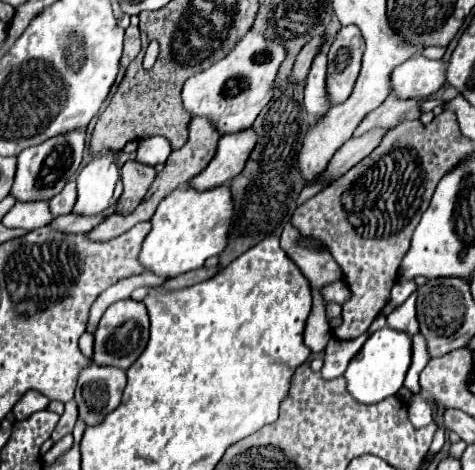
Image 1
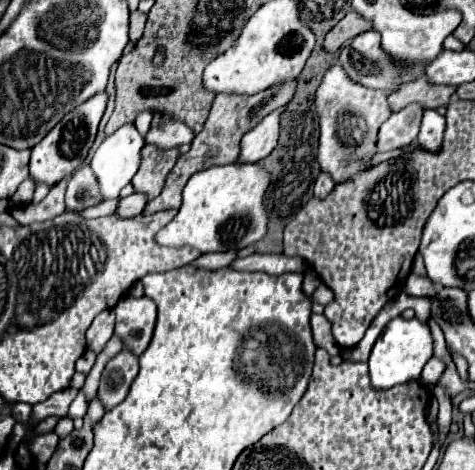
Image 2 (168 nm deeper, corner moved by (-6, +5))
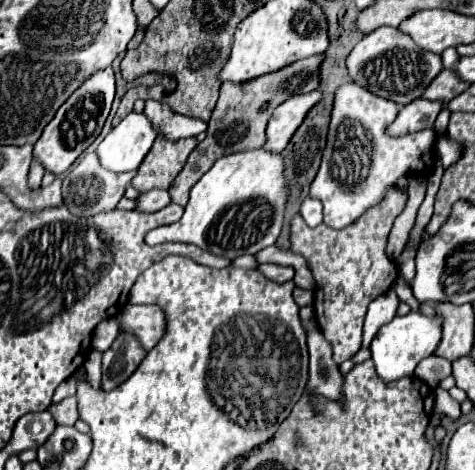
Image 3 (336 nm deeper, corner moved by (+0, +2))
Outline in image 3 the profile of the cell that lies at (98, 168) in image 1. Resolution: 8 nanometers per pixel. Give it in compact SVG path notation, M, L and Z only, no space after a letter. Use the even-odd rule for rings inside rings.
M130 113L102 139L96 149L98 161L112 173L136 171L156 137L158 133L142 113Z

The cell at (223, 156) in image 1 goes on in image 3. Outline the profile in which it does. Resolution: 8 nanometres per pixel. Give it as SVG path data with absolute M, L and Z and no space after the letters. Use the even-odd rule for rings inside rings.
M310 91L306 95L294 95L282 105L278 105L266 127L264 151L280 153L288 145L300 121L304 121L304 113L308 113L308 109L316 105L316 101L320 101L320 91Z

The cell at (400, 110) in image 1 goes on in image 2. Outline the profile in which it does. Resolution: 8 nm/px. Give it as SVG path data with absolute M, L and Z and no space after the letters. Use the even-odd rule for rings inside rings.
M418 78L410 84L404 84L398 92L388 94L388 102L394 112L414 102L418 102L424 108L440 108L448 104L454 92L456 92L454 86L434 86L426 78Z

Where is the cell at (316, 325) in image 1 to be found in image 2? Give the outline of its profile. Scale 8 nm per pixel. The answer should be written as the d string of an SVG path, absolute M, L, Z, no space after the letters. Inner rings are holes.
M312 314L312 334L314 334L314 342L318 348L328 350L332 356L336 356L340 352L338 344L332 338L330 322L322 314Z

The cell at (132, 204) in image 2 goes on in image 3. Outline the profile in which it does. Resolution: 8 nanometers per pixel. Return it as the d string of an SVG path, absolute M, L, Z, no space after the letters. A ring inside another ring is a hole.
M152 189L152 191L148 191L148 193L138 195L138 199L136 199L136 211L142 211L142 213L154 213L154 211L166 207L168 203L170 203L168 191Z

